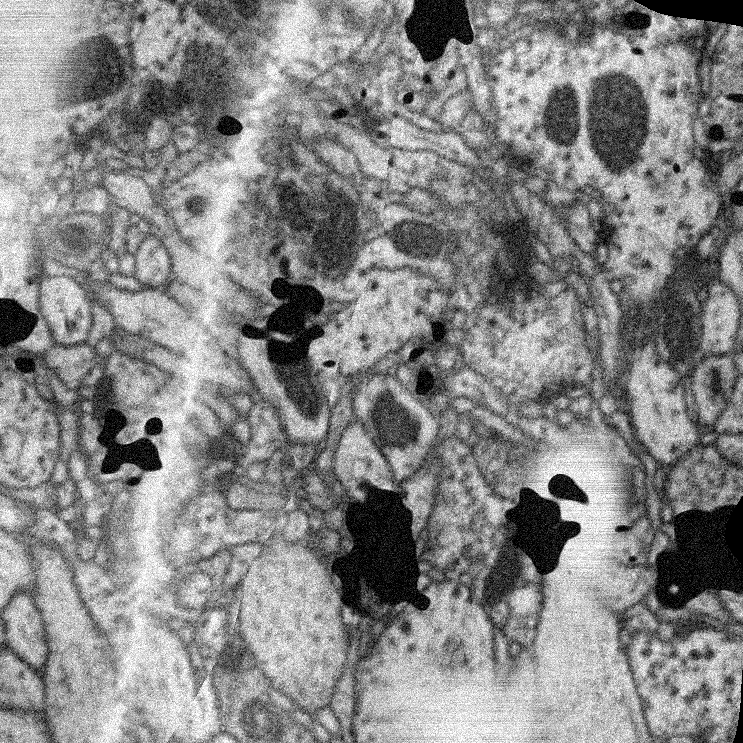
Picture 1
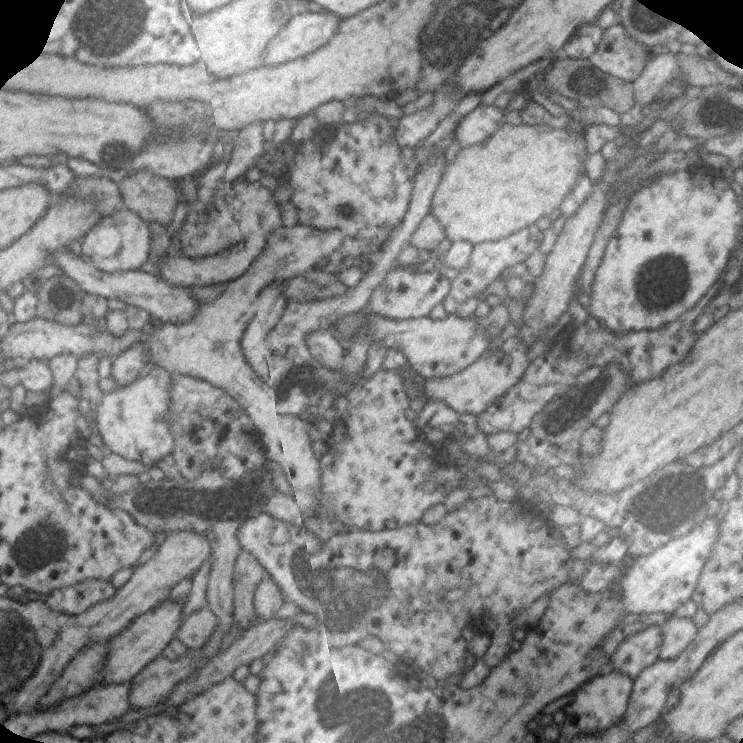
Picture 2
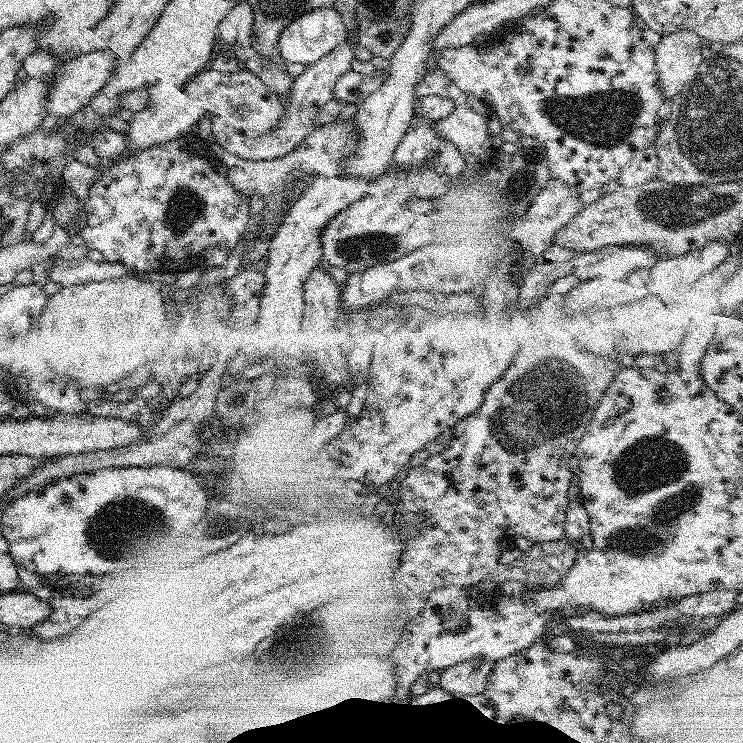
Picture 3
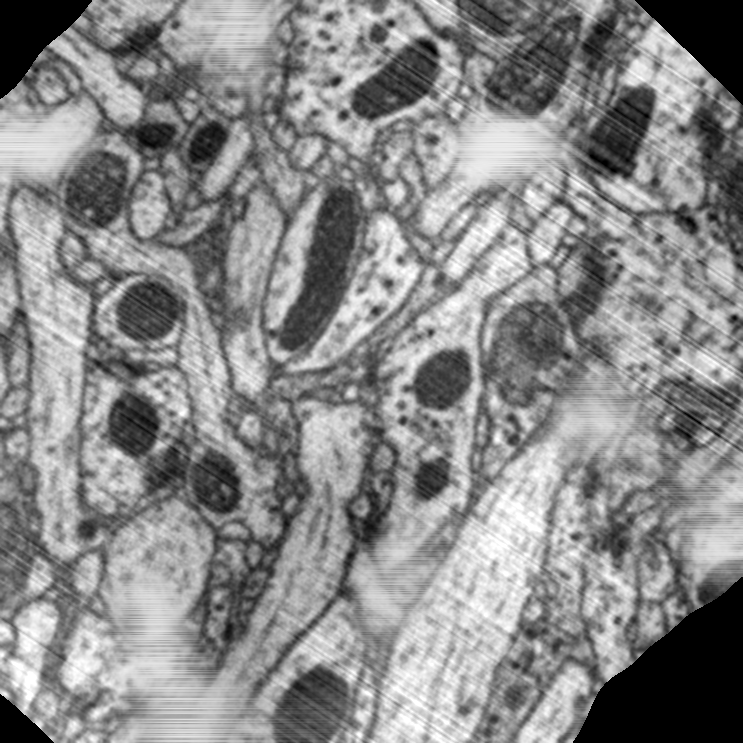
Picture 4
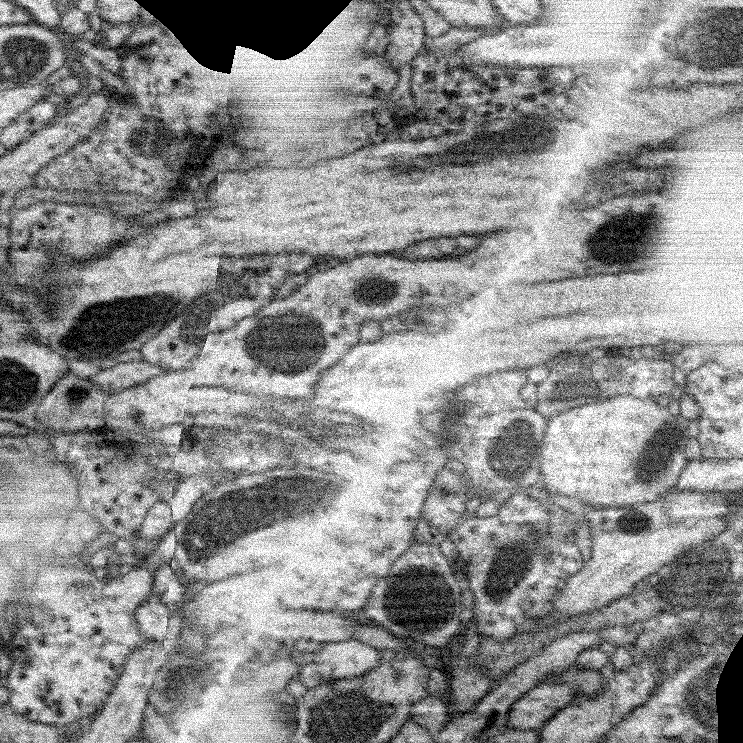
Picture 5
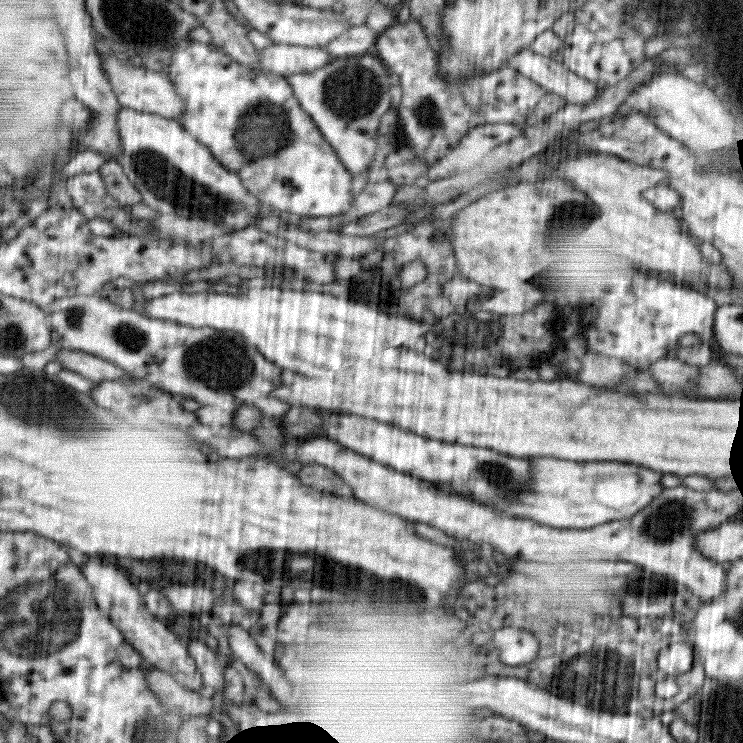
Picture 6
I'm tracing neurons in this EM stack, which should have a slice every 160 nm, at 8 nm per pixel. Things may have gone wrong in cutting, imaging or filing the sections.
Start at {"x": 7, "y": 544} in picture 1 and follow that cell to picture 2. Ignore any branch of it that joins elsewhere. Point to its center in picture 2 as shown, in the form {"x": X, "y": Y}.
{"x": 228, "y": 43}

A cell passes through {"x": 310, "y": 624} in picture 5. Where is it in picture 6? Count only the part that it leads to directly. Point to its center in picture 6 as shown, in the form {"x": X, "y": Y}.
{"x": 285, "y": 59}

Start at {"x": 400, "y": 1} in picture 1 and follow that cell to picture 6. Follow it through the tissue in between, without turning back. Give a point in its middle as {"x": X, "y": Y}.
{"x": 94, "y": 369}

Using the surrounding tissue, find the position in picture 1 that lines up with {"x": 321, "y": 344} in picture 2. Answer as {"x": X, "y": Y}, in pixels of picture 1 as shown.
{"x": 254, "y": 385}

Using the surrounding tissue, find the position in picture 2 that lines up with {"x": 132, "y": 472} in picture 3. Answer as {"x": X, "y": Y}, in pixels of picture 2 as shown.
{"x": 603, "y": 270}

